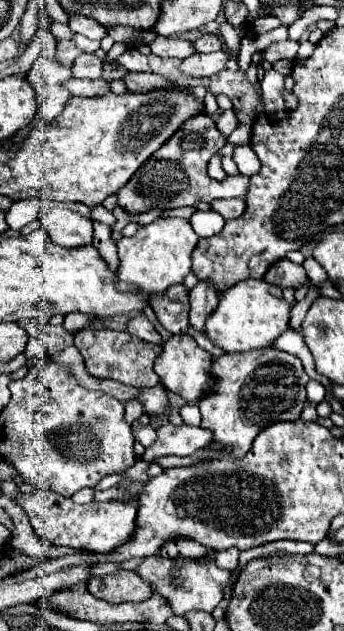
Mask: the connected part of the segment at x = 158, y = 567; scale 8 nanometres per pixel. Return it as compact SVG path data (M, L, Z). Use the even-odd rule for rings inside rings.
M207 553L201 559L187 559L187 557L167 559L167 557L151 555L151 557L145 557L135 571L139 573L141 579L147 579L147 581L155 579L155 593L163 595L163 599L171 603L171 611L175 611L175 615L185 615L189 611L211 613L223 599L223 587L231 577L231 571L219 569L215 565L213 553Z

